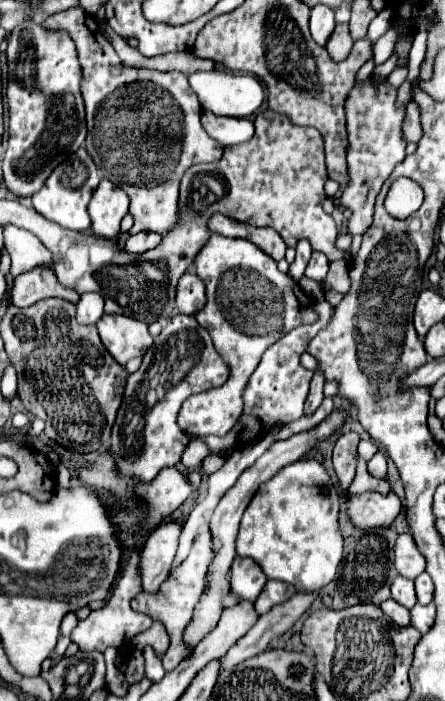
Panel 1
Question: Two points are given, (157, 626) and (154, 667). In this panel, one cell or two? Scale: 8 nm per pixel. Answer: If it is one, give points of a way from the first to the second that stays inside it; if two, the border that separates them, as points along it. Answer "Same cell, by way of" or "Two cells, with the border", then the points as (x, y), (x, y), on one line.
Two cells, with the border (140, 652), (146, 645), (151, 645), (154, 648), (156, 657), (161, 659)

